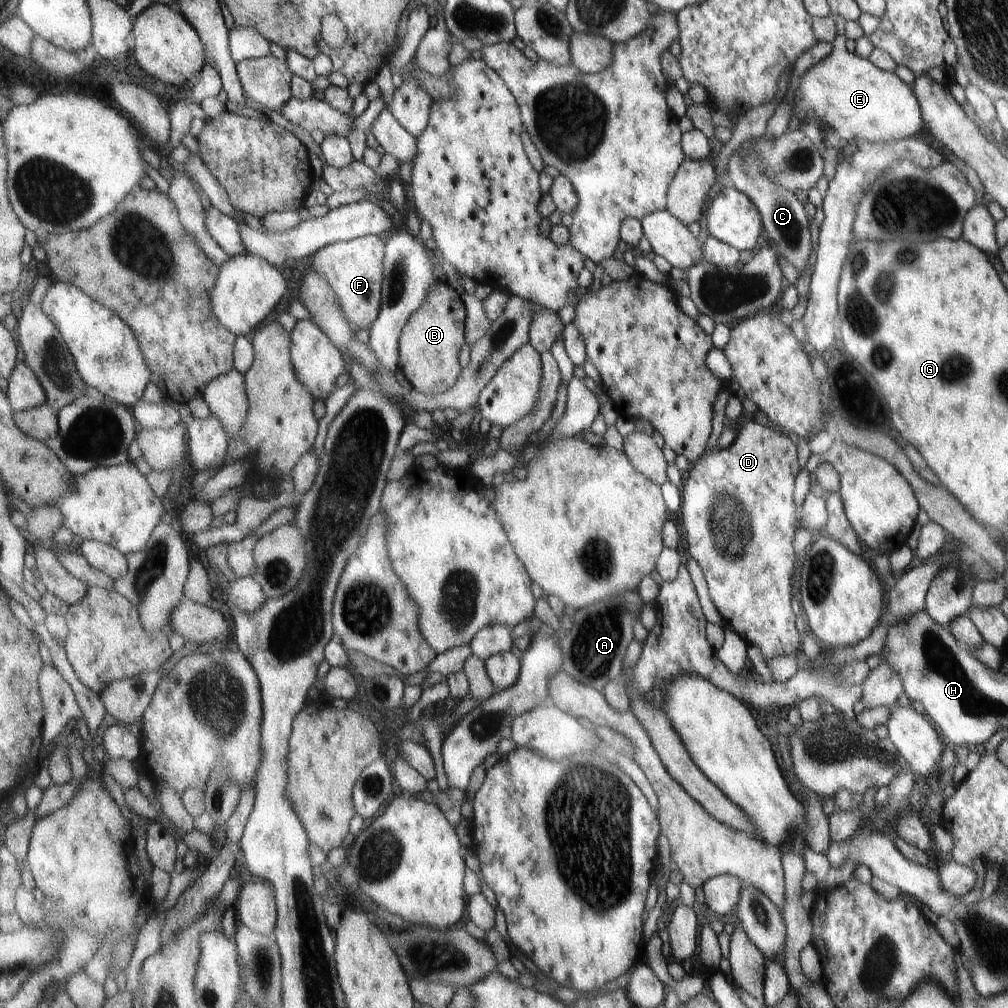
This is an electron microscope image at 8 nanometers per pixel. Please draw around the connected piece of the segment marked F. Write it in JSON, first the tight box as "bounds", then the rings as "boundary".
{"bounds":[311,235,386,332],"boundary":[[[368,235],[348,242],[327,244],[325,248],[317,250],[311,256],[311,267],[333,288],[349,320],[349,326],[355,332],[369,331],[379,319],[382,310],[383,280],[385,280],[386,248],[386,242],[379,236]]]}

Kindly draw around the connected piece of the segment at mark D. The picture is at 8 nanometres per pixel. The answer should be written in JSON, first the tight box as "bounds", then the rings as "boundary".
{"bounds":[681,421,800,664],"boundary":[[[755,421],[745,422],[736,428],[736,436],[727,448],[711,448],[706,450],[703,457],[694,464],[691,473],[685,482],[682,490],[683,505],[681,518],[687,533],[687,545],[689,554],[697,562],[703,572],[703,577],[707,584],[709,598],[715,610],[721,616],[724,625],[727,625],[747,646],[756,647],[760,650],[763,664],[775,656],[787,656],[794,654],[799,649],[800,636],[794,626],[794,614],[790,608],[791,598],[791,574],[793,574],[794,552],[791,546],[791,538],[795,532],[795,506],[793,506],[793,486],[794,480],[800,471],[796,458],[796,446],[794,446],[782,431],[775,432],[771,428],[766,428]]]}

